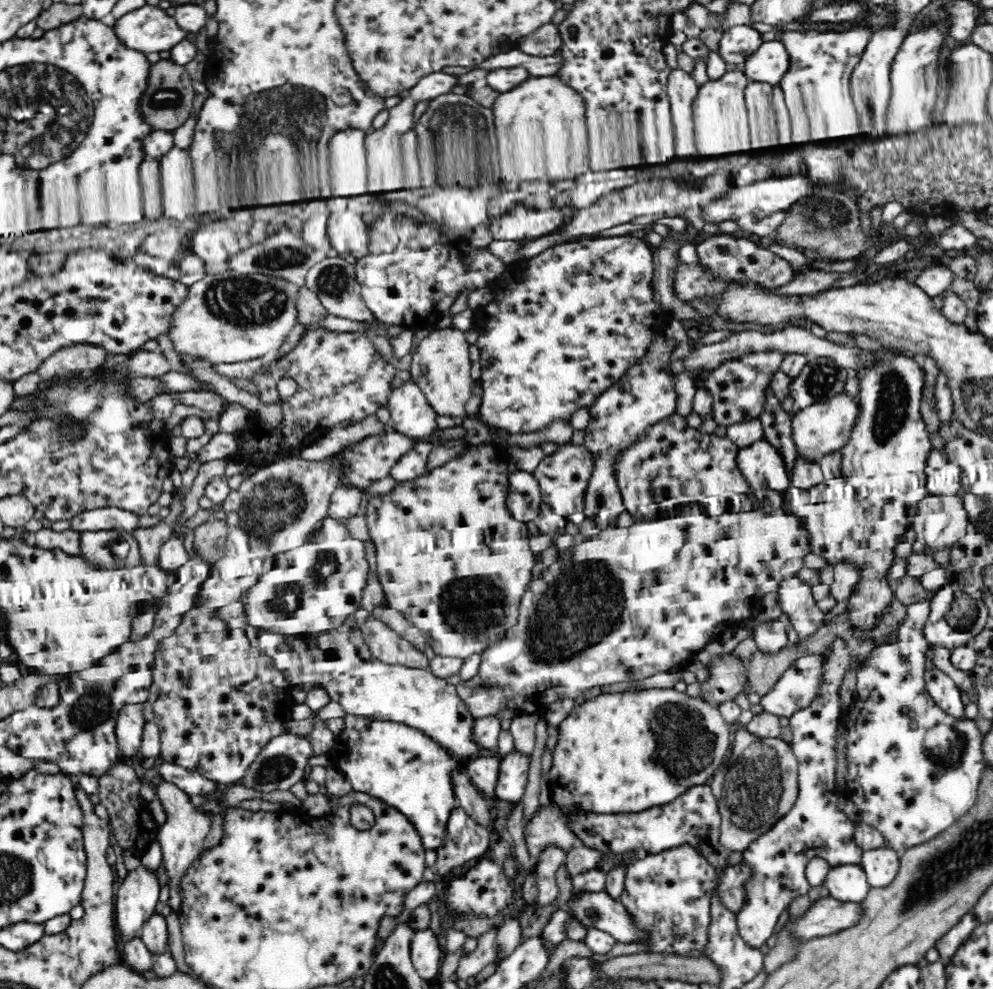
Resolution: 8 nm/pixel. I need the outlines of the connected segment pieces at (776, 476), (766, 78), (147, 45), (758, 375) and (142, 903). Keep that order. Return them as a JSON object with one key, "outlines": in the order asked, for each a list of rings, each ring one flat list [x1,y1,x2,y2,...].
{"outlines":[[[765,438,739,449,737,463,752,492,764,489,780,493,791,484,782,453]],[[781,41,763,43,744,62,744,73,750,81,769,82,778,85,790,70,790,53]],[[144,5,118,18,111,29,126,48,150,54,164,52,188,36,159,6]],[[752,352,706,372,703,387,712,395,711,415,716,424,728,427,759,416,765,399,764,390,770,387,772,375,778,370,783,356,779,352]],[[142,864,129,870,117,886,116,928,120,942,126,937,140,935,140,928,160,908,162,883,158,874]]]}

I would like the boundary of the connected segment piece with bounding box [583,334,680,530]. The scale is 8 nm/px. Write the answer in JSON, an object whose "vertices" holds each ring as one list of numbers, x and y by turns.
{"vertices":[[664,334,652,337,646,354,638,359,623,375,615,387,598,396,588,409,590,424,585,430,584,446,593,458,593,471,584,494,583,513,593,520,600,530,616,527,617,516,625,509,622,491,618,487,616,472,618,458,632,446,636,446,648,428,654,427,670,416,676,415,678,392,676,373,670,369,674,350,680,346,676,338,664,338]]}

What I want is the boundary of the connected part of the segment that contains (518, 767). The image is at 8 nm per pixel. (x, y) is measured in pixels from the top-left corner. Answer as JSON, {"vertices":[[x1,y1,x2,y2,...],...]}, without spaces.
{"vertices":[[515,746,500,759,499,779,494,795,500,800,515,803,522,798,527,787,531,756]]}

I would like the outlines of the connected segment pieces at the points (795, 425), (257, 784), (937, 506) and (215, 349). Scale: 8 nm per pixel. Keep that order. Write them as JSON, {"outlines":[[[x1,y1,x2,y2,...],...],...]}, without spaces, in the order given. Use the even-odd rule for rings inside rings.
{"outlines":[[[842,391,822,404,812,404,804,410,795,413,792,418,792,438,796,443,799,456,806,457,808,461,818,463,826,454,840,450,848,444,852,428,860,418,860,401,857,395,850,396]],[[292,732,280,734,266,744,261,755,250,764,246,776,235,784,244,784,247,788,252,788,257,792,268,793,278,789,288,791,296,782,304,780,306,766,312,756,314,756,314,748,312,748,309,734,298,735]],[[928,495,919,502,913,529,924,544,942,550,966,534,967,522,967,512,958,495]],[[209,272,202,280,190,285,186,302,174,312,174,326,168,332,174,350,178,354,190,353,194,357,206,357,214,364,250,362,256,358,273,358,298,324,298,294,301,286,282,277,264,274,238,274,238,272]]]}

